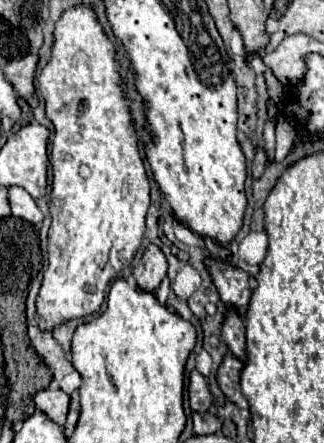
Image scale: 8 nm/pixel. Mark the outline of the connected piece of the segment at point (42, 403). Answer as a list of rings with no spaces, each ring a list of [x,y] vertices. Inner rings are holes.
[[[40,390],[34,396],[36,408],[42,410],[50,420],[54,420],[60,426],[66,422],[68,402],[70,402],[70,396],[62,390]]]

